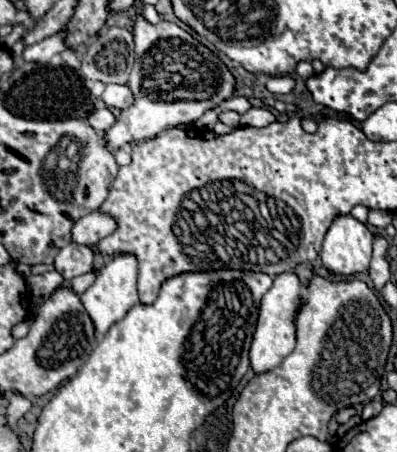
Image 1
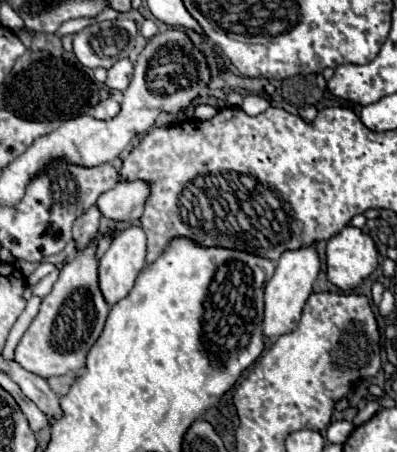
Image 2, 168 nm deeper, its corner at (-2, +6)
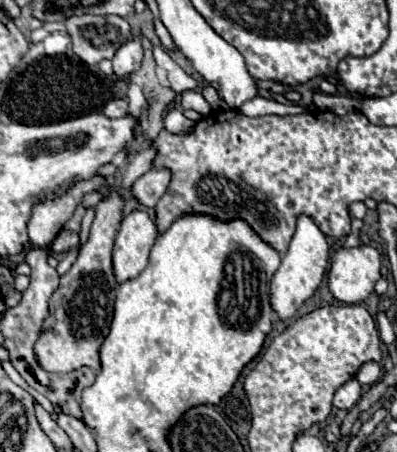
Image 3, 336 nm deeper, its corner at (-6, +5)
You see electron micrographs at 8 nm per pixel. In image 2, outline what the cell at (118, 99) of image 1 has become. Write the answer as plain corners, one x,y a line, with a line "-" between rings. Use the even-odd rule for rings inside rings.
118,60
110,70
108,70
108,78
106,78
106,86
110,90
120,90
124,92
130,84
132,78
132,62
126,60

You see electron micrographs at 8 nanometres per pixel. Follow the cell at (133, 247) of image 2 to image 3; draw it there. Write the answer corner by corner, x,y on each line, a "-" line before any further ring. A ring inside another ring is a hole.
144,209
132,211
122,219
112,255
118,283
138,277
138,273
146,267
148,253
154,245
156,235
156,223

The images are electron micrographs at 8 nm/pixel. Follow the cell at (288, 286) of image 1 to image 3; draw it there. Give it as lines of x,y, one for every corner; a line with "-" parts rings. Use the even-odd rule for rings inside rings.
300,215
296,221
296,231
294,237
288,245
288,251
282,257
280,267
276,269
276,273
272,275
270,281
270,291
272,291
272,307
278,313
280,319
288,319
292,317
298,307
312,297
312,293
316,291
316,287
320,285
324,273
328,267
328,243
326,243
326,235
318,229
318,225
306,217

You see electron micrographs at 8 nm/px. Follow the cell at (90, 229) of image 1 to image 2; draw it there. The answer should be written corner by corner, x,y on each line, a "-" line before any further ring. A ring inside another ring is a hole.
142,180
118,182
112,190
104,192
96,206
100,214
112,222
136,224
144,210
144,200
148,196
148,184

